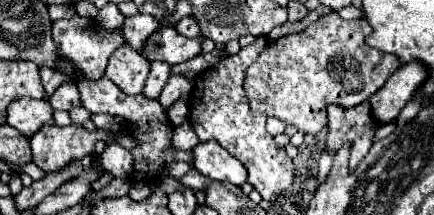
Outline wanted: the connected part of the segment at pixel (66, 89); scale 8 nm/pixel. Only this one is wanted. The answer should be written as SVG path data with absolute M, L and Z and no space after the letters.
M64 82L56 88L56 92L50 96L50 104L54 110L70 110L80 104L80 94L76 88L76 82Z

